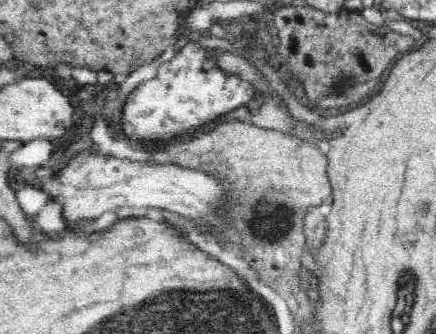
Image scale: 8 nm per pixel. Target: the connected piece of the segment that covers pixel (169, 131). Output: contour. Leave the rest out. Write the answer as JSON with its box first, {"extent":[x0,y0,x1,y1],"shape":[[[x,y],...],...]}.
{"extent":[120,41,257,144],"shape":[[[182,41],[178,50],[173,59],[158,67],[153,79],[141,83],[125,101],[120,123],[134,144],[162,144],[189,135],[237,107],[249,108],[249,101],[257,97],[257,86],[222,70],[213,54],[205,52],[199,43]]]}

